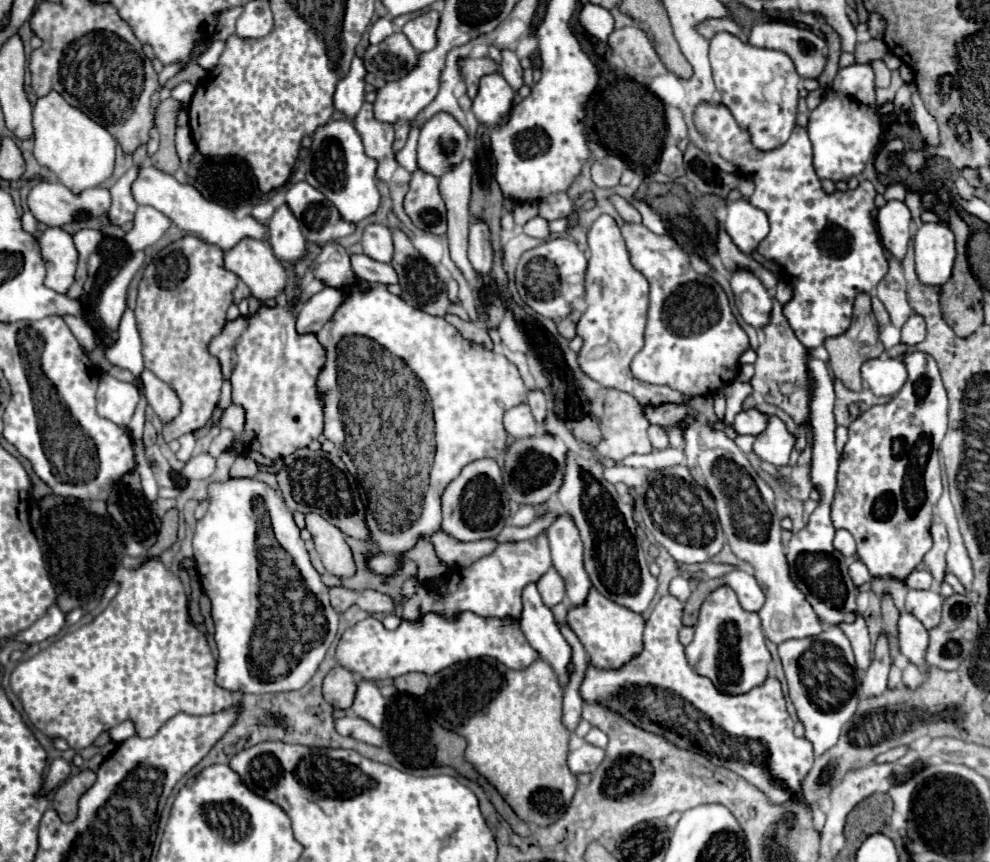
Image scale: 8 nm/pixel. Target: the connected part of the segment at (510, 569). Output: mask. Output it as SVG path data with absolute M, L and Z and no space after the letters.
M539 534L530 541L499 543L492 554L472 562L470 566L454 566L448 572L428 584L420 584L418 592L404 604L402 620L422 620L426 614L434 612L446 620L454 620L462 612L474 612L484 618L512 618L520 620L522 612L522 590L526 584L537 582L552 566L550 548L546 534Z

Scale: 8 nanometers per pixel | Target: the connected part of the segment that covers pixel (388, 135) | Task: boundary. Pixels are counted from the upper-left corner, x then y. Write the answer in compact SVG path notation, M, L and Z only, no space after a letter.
M364 102L360 112L354 118L354 128L362 136L366 154L378 160L378 178L388 182L392 178L392 172L398 168L398 162L394 158L392 142L394 142L394 126L388 122L380 122L374 118L372 104Z

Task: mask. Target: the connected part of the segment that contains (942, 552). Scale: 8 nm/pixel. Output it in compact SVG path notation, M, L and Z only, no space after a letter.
M932 524L932 548L924 556L924 564L928 572L934 576L936 584L944 582L946 576L946 550L948 550L948 534L942 524Z

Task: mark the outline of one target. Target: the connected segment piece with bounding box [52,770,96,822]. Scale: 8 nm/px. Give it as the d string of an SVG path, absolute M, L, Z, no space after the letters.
M82 770L80 774L68 778L62 786L54 790L54 810L62 818L62 822L72 822L78 812L80 796L96 782L96 774L92 770Z

